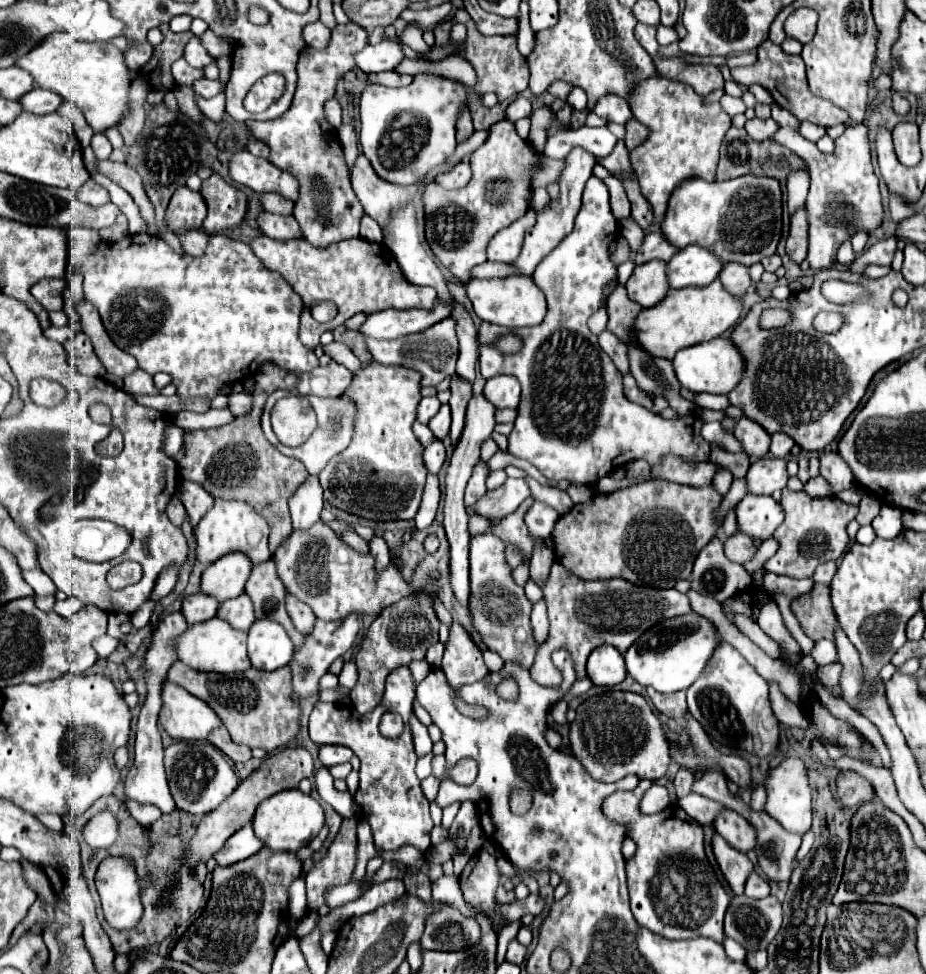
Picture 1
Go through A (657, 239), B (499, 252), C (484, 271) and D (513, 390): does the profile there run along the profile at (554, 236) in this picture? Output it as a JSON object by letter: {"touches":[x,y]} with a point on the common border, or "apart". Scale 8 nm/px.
{"A":"apart","B":{"touches":[523,238]},"C":{"touches":[514,269]},"D":"apart"}

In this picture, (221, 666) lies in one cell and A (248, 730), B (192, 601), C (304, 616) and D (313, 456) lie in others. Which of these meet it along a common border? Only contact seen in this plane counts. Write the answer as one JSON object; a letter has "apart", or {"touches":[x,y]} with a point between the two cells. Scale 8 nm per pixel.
{"A":{"touches":[211,671]},"B":{"touches":[203,621]},"C":"apart","D":"apart"}

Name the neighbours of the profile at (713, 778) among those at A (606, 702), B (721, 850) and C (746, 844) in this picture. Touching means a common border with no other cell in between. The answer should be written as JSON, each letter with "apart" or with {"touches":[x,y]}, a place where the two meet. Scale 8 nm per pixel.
{"A":"apart","B":"apart","C":{"touches":[730,809]}}

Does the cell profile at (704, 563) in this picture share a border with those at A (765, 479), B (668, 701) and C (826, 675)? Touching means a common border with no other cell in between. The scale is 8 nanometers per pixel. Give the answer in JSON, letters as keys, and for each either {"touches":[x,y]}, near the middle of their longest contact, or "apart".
{"A":"apart","B":"apart","C":"apart"}

